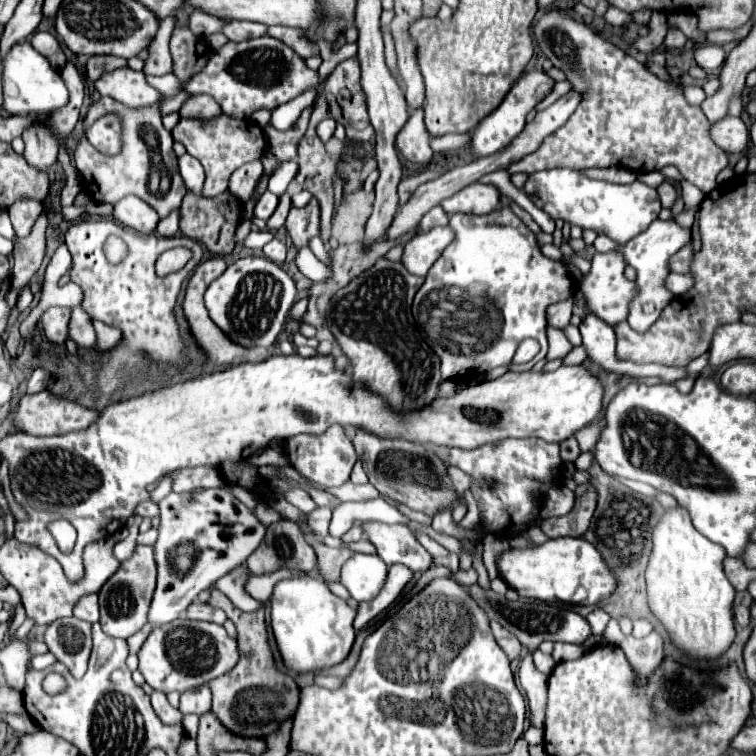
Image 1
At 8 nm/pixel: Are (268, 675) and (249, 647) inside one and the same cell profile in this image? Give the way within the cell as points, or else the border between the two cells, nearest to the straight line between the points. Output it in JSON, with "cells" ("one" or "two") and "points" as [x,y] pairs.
{"cells":"one","points":[[260,673]]}

